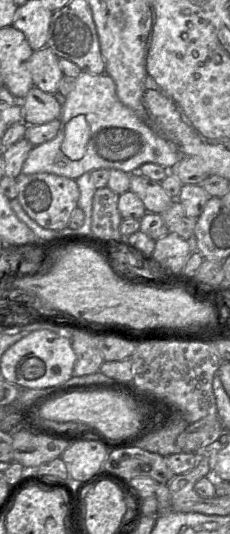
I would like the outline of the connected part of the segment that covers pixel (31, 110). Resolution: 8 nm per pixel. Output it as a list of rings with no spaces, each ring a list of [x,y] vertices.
[[[35,86],[19,102],[22,106],[23,122],[27,125],[42,125],[61,116],[62,106],[54,94],[46,93]]]

